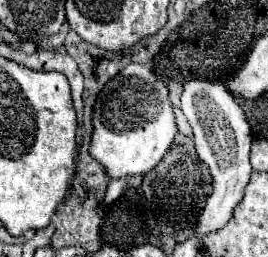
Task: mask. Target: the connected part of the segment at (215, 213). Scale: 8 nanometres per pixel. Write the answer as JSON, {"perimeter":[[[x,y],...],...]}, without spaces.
{"perimeter":[[[190,80],[184,84],[184,92],[180,100],[182,100],[182,112],[186,114],[194,132],[194,144],[196,144],[198,156],[210,168],[210,174],[212,174],[212,194],[208,196],[208,202],[196,232],[202,236],[204,232],[222,228],[224,222],[230,220],[234,204],[242,200],[244,186],[250,182],[250,172],[252,172],[250,158],[248,158],[252,130],[242,108],[220,82]]]}

